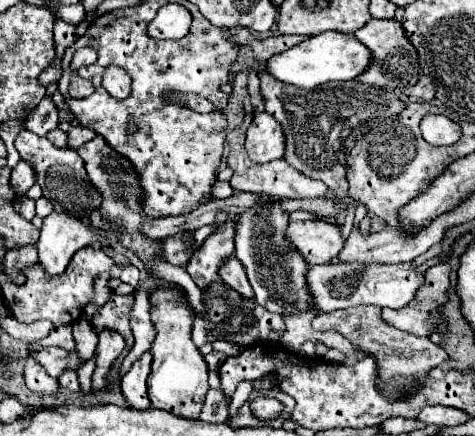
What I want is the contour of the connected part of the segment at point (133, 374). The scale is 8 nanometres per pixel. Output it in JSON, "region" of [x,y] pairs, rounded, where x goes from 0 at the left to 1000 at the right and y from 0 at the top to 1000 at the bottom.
{"region":[[[307,805],[257,865],[257,901],[278,938],[316,938],[316,915],[307,906],[307,869],[316,860],[316,833],[320,810]]]}

